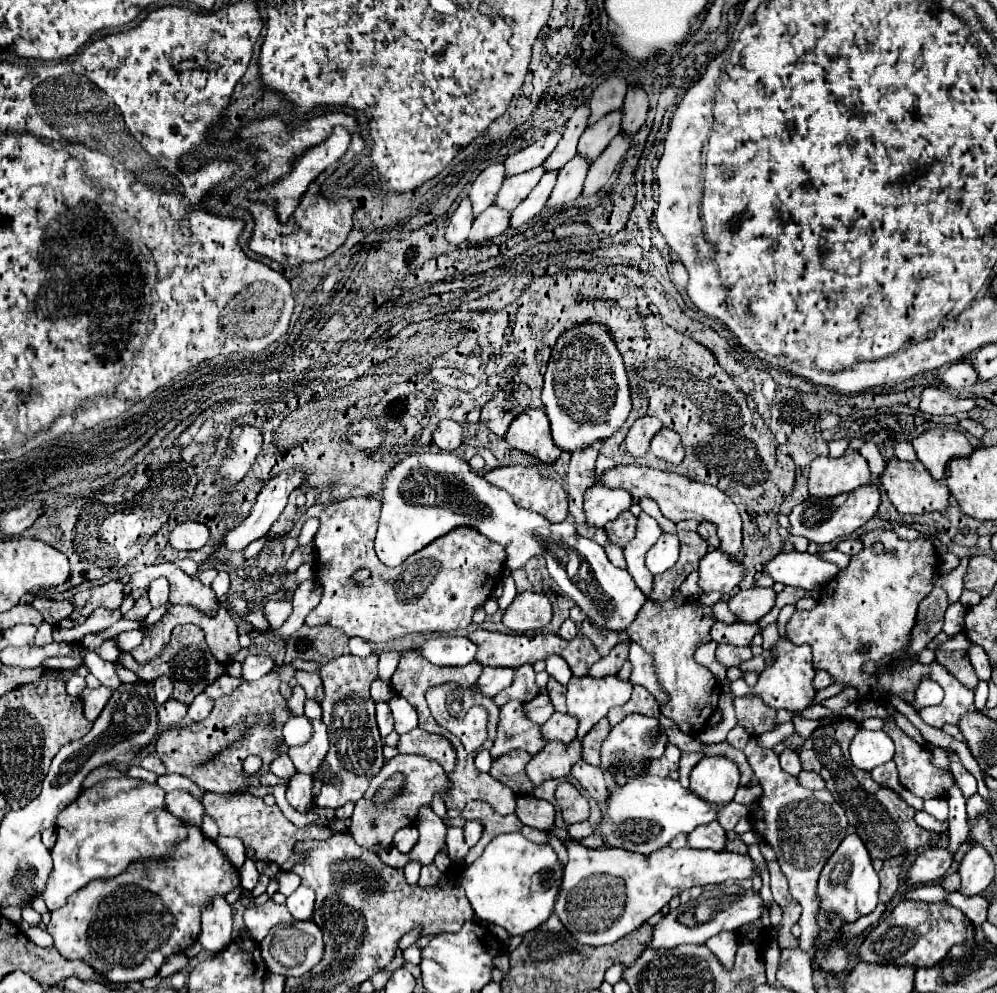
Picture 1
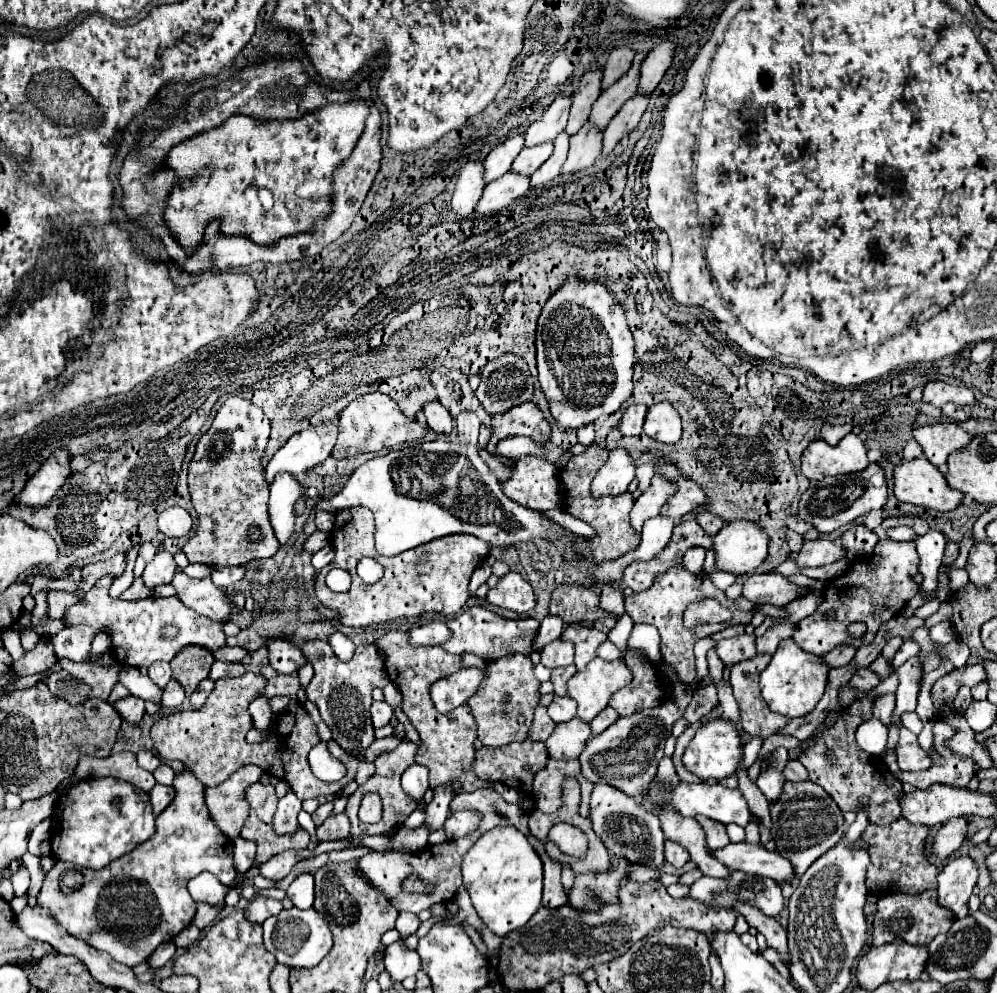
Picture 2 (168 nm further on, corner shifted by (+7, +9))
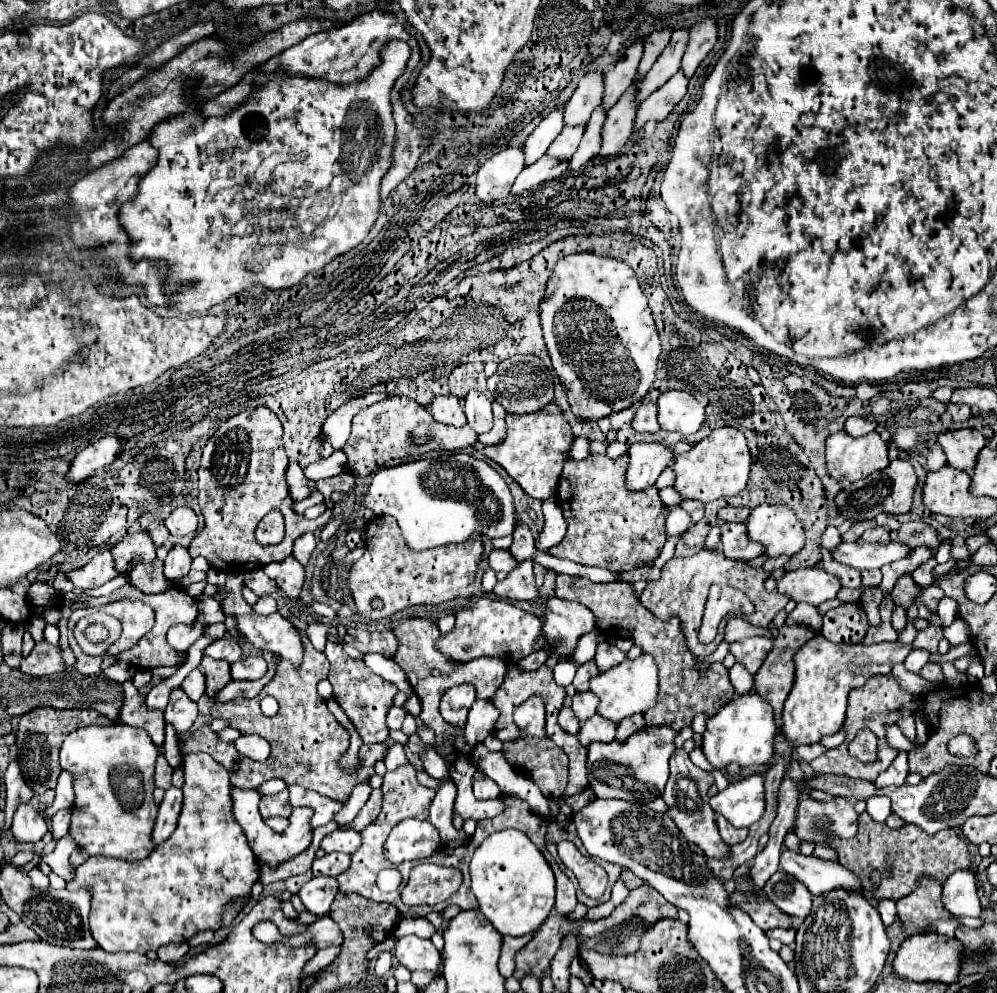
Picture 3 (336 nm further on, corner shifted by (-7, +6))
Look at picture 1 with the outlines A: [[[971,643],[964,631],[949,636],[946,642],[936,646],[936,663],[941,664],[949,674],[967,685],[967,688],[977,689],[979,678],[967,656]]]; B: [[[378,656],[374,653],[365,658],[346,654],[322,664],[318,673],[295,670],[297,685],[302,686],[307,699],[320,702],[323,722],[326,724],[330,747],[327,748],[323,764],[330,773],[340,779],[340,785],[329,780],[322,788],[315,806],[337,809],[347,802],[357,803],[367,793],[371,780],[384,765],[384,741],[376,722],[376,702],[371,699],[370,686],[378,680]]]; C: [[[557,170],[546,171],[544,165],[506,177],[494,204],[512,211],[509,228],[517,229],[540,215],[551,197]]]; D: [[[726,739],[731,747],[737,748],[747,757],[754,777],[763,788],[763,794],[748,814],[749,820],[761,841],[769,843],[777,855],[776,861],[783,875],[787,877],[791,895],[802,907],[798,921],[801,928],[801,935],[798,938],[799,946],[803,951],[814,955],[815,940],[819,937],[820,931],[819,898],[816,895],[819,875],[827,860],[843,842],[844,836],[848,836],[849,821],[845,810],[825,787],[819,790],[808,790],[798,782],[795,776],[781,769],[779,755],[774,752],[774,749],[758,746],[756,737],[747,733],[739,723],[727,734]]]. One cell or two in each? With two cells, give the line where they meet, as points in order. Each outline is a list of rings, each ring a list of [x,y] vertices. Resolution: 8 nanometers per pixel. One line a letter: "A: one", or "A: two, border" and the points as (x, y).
A: two, border (936, 651), (964, 650), (966, 652)
B: two, border (318, 672), (323, 691), (320, 701)
C: two, border (545, 170), (527, 195), (512, 211)
D: one

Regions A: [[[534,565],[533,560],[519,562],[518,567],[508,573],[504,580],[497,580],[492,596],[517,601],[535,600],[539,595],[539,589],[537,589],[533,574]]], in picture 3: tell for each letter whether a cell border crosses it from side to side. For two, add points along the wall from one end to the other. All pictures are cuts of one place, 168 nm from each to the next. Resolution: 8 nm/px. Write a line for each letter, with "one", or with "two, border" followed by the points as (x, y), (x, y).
A: one

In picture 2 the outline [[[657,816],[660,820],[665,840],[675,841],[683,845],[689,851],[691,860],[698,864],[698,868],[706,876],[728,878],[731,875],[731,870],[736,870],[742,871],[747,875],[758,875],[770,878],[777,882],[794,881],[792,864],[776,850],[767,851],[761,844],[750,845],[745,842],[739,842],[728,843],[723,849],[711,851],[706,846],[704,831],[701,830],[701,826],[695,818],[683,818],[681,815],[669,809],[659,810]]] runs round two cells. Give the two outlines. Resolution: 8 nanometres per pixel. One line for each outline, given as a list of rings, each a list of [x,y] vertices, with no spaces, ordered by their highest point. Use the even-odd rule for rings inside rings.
[[[669,809],[659,810],[657,816],[665,840],[683,845],[689,851],[691,860],[698,864],[702,874],[717,878],[728,878],[731,875],[731,870],[721,866],[716,858],[713,858],[711,849],[706,846],[704,831],[695,818],[683,818]]]
[[[745,842],[728,843],[723,849],[710,852],[713,858],[729,870],[758,875],[773,881],[794,881],[792,864],[776,850],[767,851],[764,846]]]

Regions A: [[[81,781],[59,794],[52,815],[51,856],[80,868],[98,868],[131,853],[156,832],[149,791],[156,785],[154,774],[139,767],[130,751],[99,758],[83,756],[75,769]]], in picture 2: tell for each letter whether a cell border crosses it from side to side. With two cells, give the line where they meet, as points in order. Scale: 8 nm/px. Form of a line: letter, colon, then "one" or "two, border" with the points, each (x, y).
A: two, border (81, 780), (92, 776), (111, 776), (136, 784), (148, 792)

